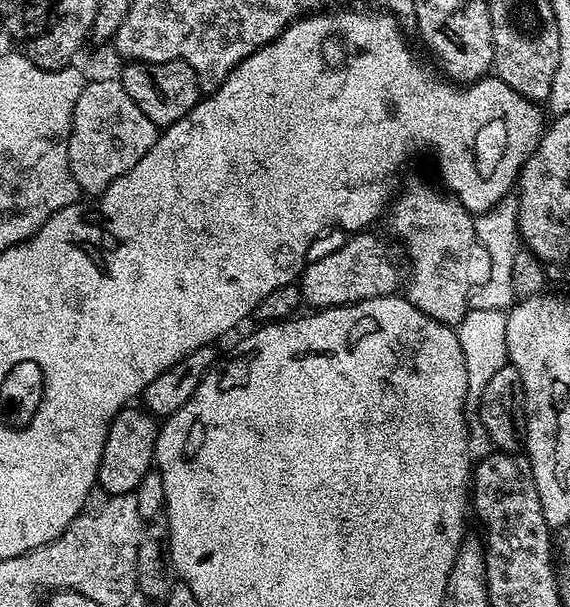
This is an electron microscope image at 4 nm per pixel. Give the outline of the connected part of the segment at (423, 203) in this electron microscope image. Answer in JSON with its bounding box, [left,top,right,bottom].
[389,182,489,327]

